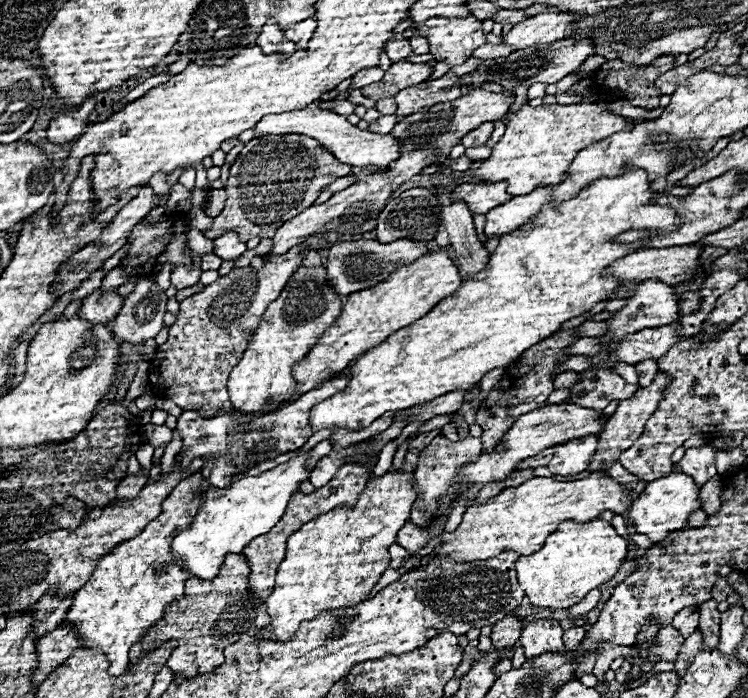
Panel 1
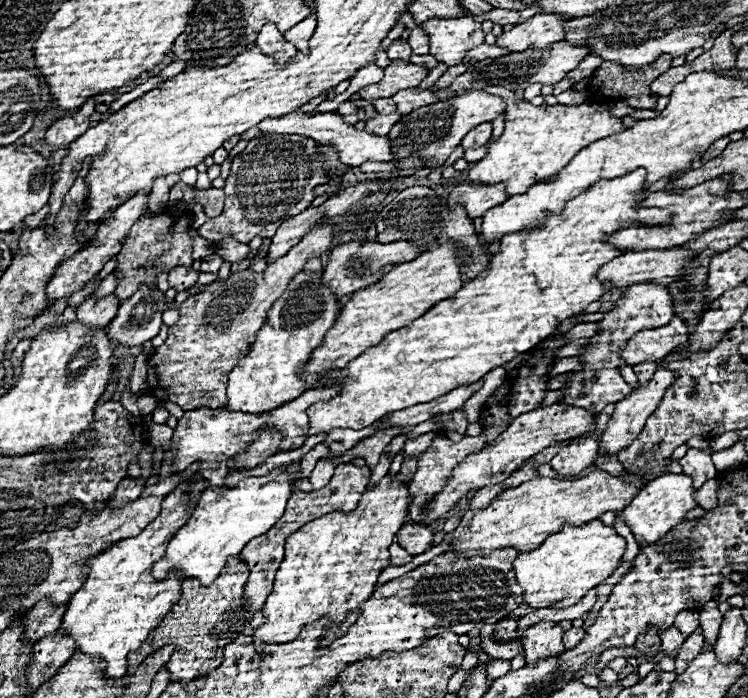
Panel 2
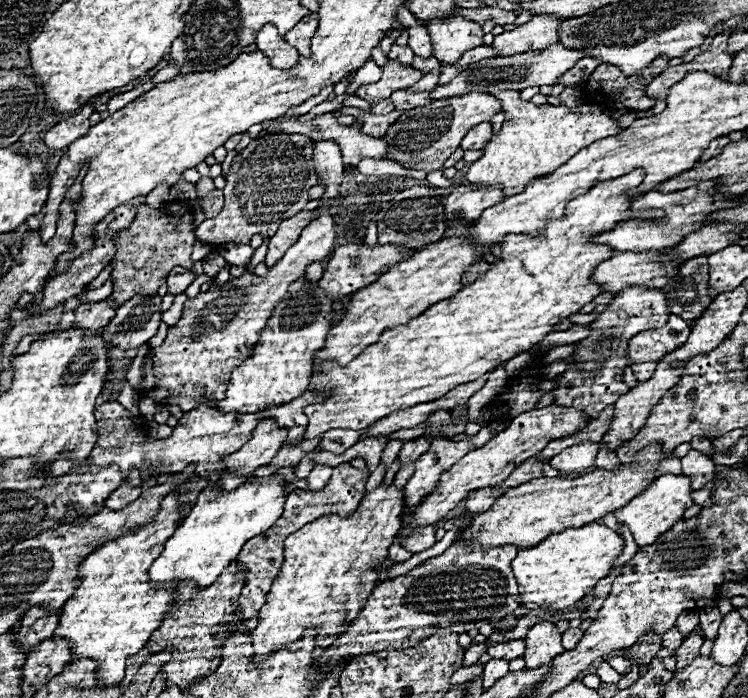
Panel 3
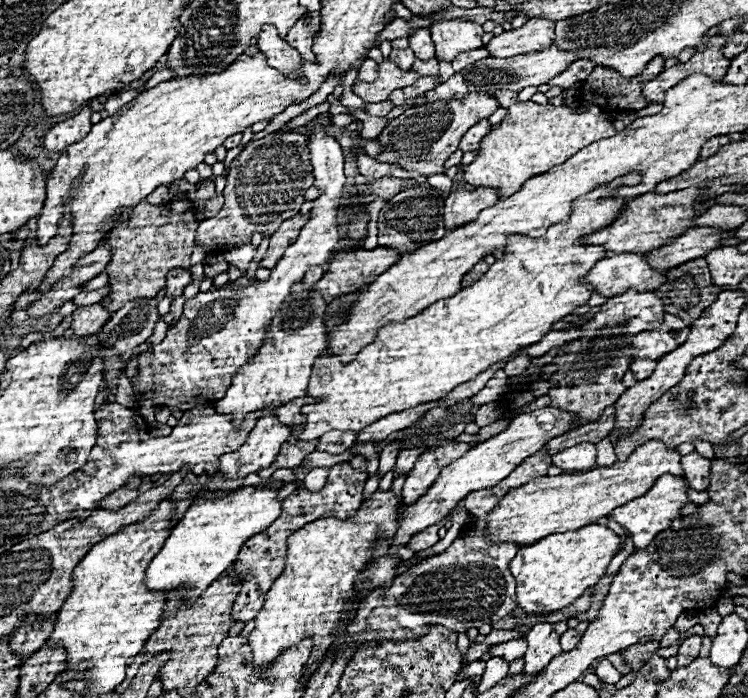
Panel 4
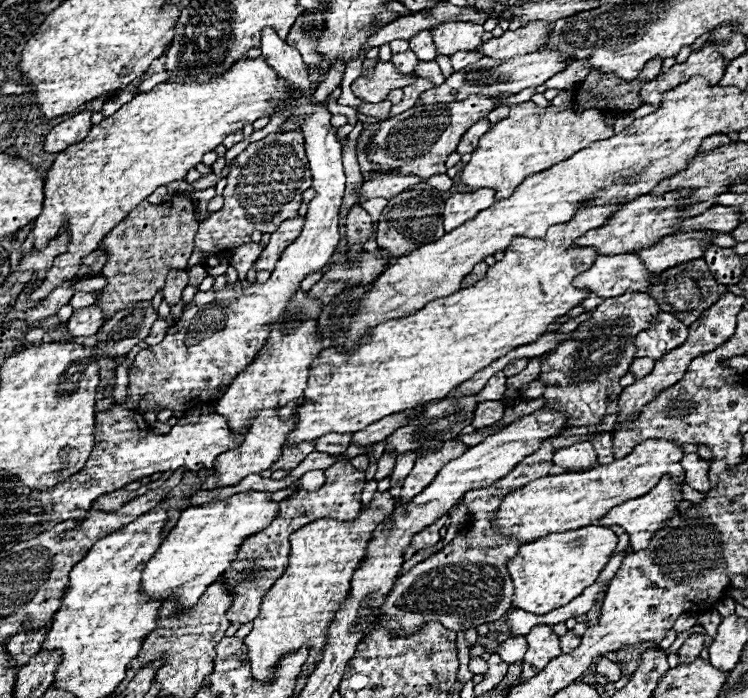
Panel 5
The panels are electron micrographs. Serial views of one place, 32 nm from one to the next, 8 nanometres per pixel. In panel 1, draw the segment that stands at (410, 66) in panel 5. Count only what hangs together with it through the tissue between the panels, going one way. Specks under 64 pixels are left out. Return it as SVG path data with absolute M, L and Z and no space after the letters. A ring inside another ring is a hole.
M390 38L390 44L388 44L388 58L392 62L398 62L398 60L404 60L408 54L410 54L410 44L408 44L408 38Z

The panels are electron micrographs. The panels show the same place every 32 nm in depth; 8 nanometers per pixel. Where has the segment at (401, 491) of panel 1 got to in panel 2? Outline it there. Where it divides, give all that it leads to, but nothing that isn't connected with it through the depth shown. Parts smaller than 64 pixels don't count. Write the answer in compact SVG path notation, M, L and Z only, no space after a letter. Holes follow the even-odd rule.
M398 474L384 476L366 488L354 512L324 514L288 536L286 556L276 572L272 594L264 604L268 622L254 632L254 646L258 650L262 650L264 644L292 642L304 624L316 622L322 616L332 620L328 628L330 638L338 638L346 632L348 612L372 596L380 572L390 564L388 546L404 526L410 510L412 496L408 484L408 480L400 482Z

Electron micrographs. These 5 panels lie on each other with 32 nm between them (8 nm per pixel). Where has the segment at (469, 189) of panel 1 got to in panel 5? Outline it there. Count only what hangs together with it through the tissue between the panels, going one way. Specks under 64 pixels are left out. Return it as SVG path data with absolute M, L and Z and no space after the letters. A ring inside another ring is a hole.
M480 188L478 192L452 192L444 208L444 228L454 230L458 224L472 220L478 212L490 208L496 202L494 190Z

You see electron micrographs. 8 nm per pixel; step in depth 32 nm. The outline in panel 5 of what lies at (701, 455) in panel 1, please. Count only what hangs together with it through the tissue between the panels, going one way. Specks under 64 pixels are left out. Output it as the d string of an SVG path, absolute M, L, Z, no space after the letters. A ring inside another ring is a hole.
M686 454L682 458L682 468L686 472L686 484L692 486L698 492L708 492L710 482L708 482L708 470L710 470L710 460L702 460L698 454Z

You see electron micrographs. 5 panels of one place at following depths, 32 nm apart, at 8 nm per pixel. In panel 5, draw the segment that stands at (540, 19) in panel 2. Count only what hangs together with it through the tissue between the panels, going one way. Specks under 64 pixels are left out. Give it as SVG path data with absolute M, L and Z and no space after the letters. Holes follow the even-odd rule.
M534 20L532 24L526 24L518 30L506 30L502 36L492 38L490 42L484 42L476 50L484 52L486 56L496 58L496 60L508 60L508 58L514 58L520 54L536 52L548 44L550 28L552 28L550 22Z

